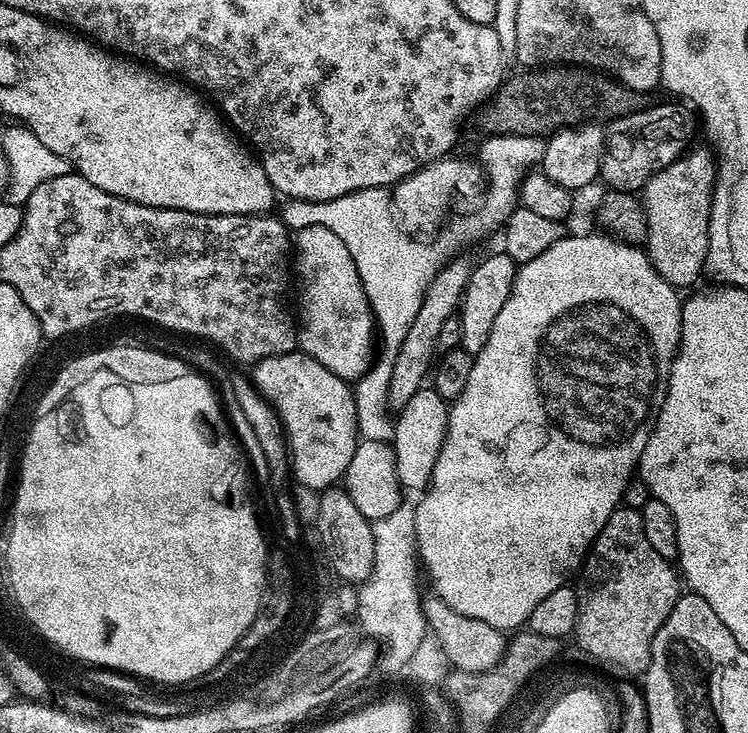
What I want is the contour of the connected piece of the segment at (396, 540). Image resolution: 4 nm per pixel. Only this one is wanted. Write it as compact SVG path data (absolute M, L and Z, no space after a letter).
M402 502L393 513L372 523L374 534L374 566L372 572L357 589L356 612L363 630L374 636L382 645L378 660L386 674L398 674L418 646L427 638L423 599L418 592L416 574L418 567L418 549L416 546L416 511L413 505Z

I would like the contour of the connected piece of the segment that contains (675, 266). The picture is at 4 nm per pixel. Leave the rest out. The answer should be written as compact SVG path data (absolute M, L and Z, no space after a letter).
M694 148L651 176L642 189L648 223L647 254L662 278L677 290L691 289L691 284L705 275L708 231L714 224L712 200L716 196L716 157L709 149L707 152L704 148Z

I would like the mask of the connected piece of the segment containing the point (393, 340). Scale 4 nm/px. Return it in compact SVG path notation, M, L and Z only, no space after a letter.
M489 135L485 140L488 141L481 146L478 156L478 163L486 177L486 191L479 205L481 208L473 216L464 216L454 222L452 220L432 240L433 244L423 244L423 239L413 238L398 227L388 188L358 190L326 202L289 199L285 203L288 205L282 211L282 219L290 230L326 226L326 230L334 230L334 234L346 242L346 250L350 250L354 258L358 278L372 307L380 343L378 355L373 359L371 368L354 384L356 431L363 439L378 442L392 439L394 416L388 407L390 374L394 370L398 346L402 346L402 338L406 338L406 330L410 330L410 322L414 322L430 282L434 282L440 269L451 257L464 250L471 240L480 240L490 235L495 228L496 231L503 229L510 214L518 206L520 184L524 177L544 159L545 141L540 138Z

